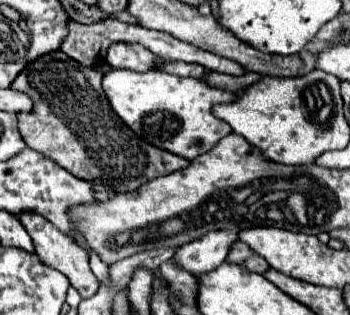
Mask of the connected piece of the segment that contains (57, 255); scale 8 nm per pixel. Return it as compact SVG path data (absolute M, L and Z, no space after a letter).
M19 215L19 219L21 219L23 227L27 229L27 233L31 235L33 245L35 245L35 253L41 259L41 263L61 271L69 279L69 283L79 291L79 295L83 299L93 297L99 289L99 281L89 267L89 253L83 247L79 247L77 243L71 243L71 239L67 239L67 235L59 233L57 227L51 227L51 223L47 223L47 219L43 219L41 215Z

